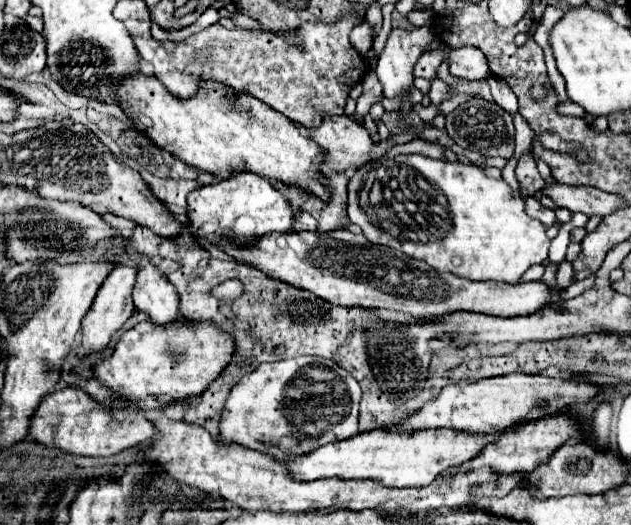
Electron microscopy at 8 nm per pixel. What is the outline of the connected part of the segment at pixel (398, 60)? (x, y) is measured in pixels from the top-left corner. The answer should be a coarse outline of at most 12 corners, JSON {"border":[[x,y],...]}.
{"border":[[431,25],[391,29],[375,73],[385,97],[405,97]]}

